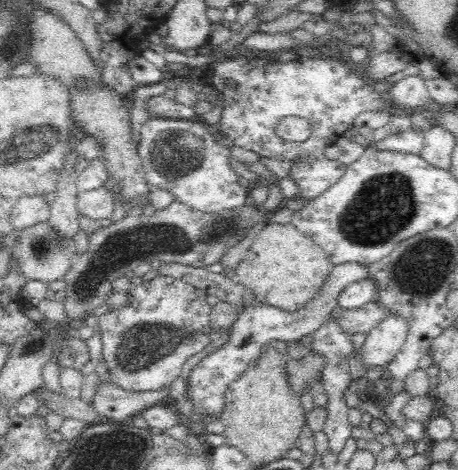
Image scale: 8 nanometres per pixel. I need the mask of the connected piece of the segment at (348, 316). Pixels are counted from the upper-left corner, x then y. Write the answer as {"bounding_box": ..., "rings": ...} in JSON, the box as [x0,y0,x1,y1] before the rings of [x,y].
{"bounding_box":[330,300,386,335],"rings":[[[374,300],[350,310],[337,306],[330,314],[337,320],[342,332],[354,335],[372,330],[386,316],[386,308]]]}

